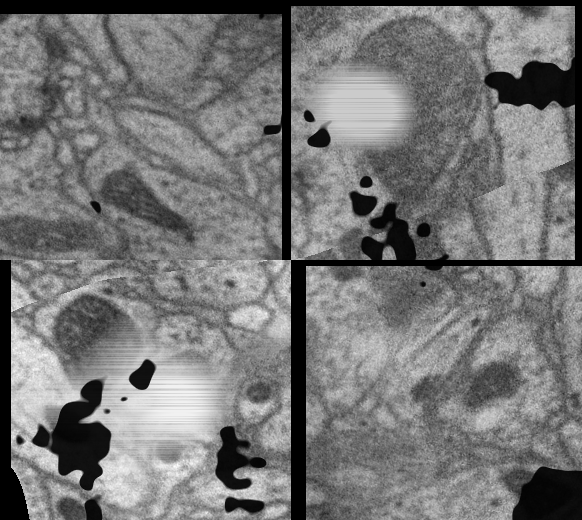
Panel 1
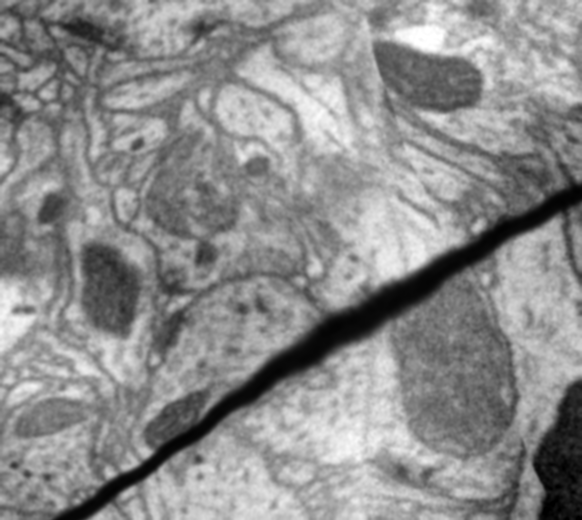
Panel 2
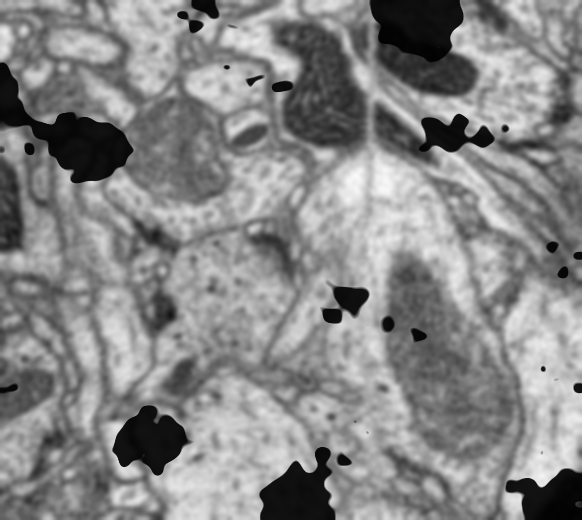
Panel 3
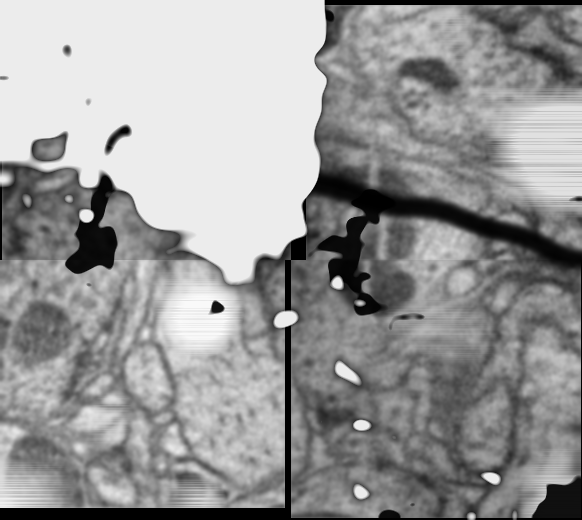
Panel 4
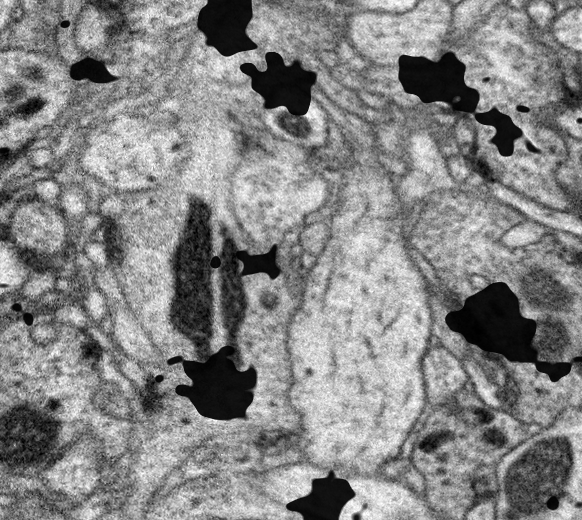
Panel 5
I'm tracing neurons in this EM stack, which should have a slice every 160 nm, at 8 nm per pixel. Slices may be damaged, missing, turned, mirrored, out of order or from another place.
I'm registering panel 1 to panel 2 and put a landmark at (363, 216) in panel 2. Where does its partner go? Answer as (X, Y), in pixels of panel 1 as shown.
(360, 344)

